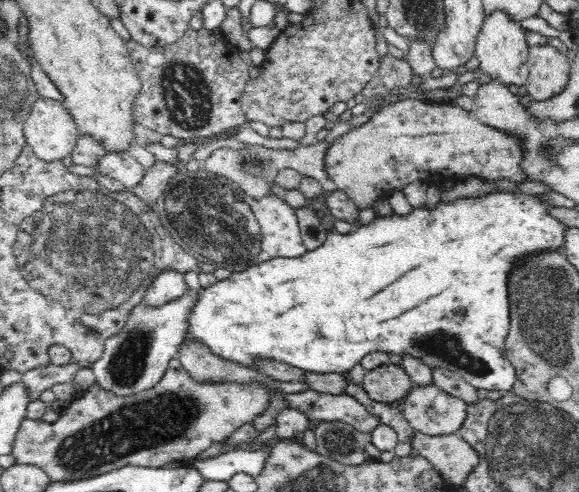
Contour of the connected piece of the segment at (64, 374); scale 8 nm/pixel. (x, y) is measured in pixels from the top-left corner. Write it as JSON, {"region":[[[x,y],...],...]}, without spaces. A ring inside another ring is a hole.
{"region":[[[72,361],[71,364],[55,366],[50,363],[43,368],[36,368],[22,374],[21,382],[27,388],[28,403],[40,399],[40,395],[46,390],[50,390],[58,383],[71,381],[76,375],[76,371],[81,367],[78,362]]]}

